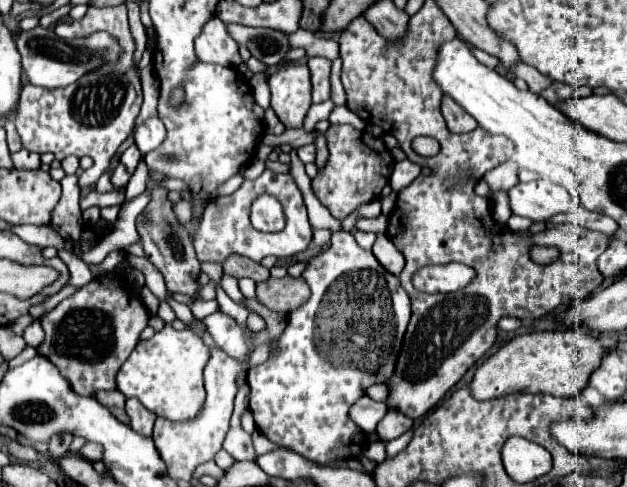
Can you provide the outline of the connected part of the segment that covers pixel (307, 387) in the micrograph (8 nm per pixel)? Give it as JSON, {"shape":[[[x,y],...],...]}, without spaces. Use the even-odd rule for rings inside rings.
{"shape":[[[291,152],[291,176],[303,192],[305,206],[309,210],[311,226],[331,230],[329,250],[315,256],[303,270],[303,278],[311,288],[311,298],[289,314],[289,322],[283,334],[277,340],[275,354],[269,356],[259,366],[253,366],[247,372],[247,384],[251,386],[249,408],[255,416],[257,428],[273,442],[289,446],[297,454],[311,458],[313,462],[331,462],[337,458],[357,458],[365,452],[369,440],[367,434],[349,422],[351,404],[365,394],[365,388],[371,384],[387,384],[393,374],[395,360],[401,348],[403,334],[409,324],[409,294],[401,286],[399,278],[387,272],[373,252],[357,246],[351,232],[341,228],[341,222],[329,214],[329,210],[313,194],[311,178],[305,174],[303,162],[297,158],[297,152]]]}

